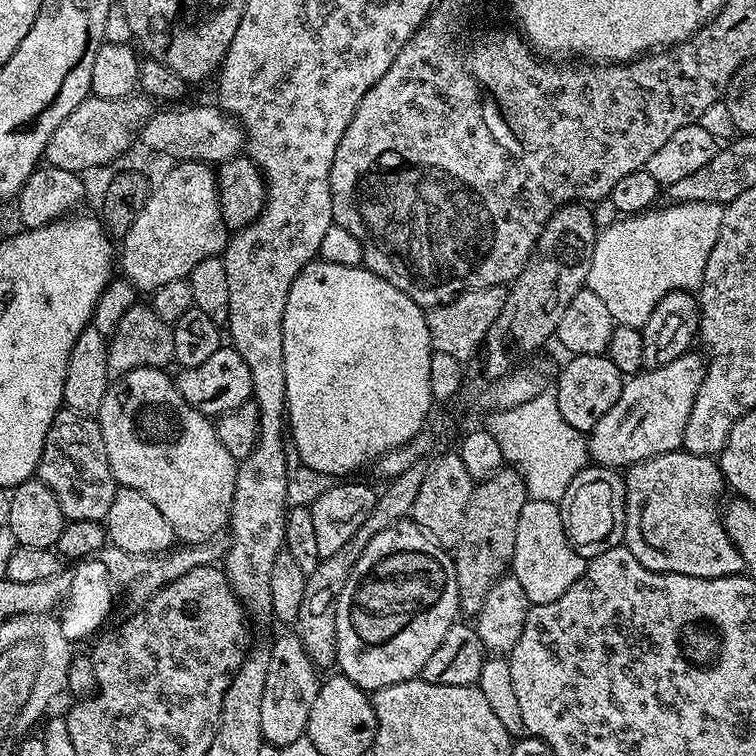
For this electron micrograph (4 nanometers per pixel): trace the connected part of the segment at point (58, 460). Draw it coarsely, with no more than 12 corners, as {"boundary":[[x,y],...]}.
{"boundary":[[60,410],[36,476],[65,521],[107,521],[118,485],[93,417]]}

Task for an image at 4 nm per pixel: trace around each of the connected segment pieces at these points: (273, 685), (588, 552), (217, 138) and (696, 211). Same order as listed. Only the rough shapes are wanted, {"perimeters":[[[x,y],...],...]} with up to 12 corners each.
{"perimeters":[[[296,635],[270,644],[265,745],[307,733],[321,686]],[[583,468],[559,505],[570,546],[591,558],[624,544],[617,469]],[[168,106],[138,133],[173,161],[219,166],[245,151],[223,108]],[[669,203],[599,229],[586,286],[643,329],[699,289],[724,205]]]}

